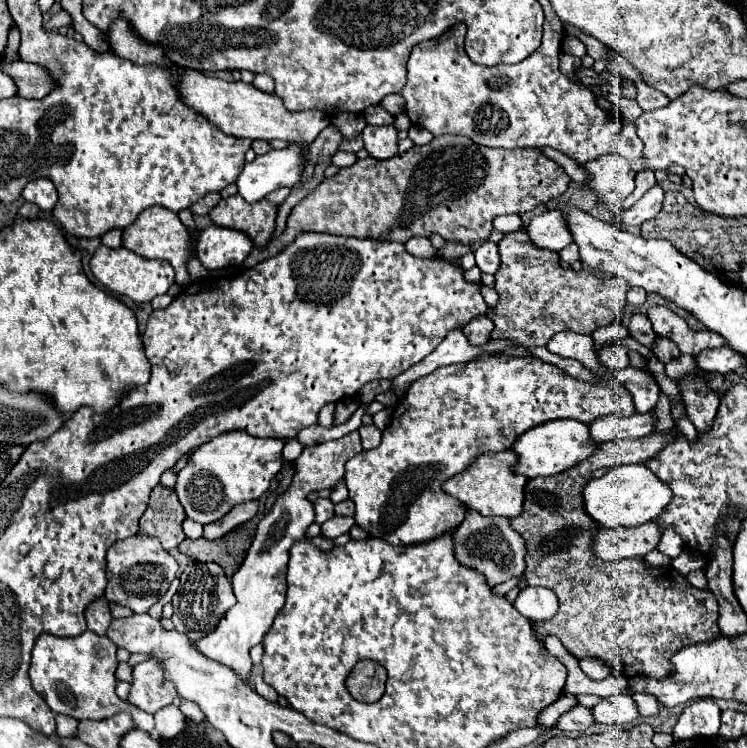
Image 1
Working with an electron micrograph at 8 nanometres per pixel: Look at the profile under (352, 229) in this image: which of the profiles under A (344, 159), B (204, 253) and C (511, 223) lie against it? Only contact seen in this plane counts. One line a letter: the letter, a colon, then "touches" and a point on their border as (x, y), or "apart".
A: touches (350, 165)
B: touches (247, 256)
C: touches (503, 214)

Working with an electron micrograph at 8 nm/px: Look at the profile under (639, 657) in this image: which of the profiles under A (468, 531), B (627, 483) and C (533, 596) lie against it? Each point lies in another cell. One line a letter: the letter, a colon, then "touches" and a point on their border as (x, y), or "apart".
A: touches (524, 544)
B: touches (586, 511)
C: touches (553, 593)

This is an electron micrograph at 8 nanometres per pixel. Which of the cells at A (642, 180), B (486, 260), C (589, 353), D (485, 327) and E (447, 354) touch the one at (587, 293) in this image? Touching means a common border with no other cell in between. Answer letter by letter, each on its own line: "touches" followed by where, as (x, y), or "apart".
A: apart
B: touches (499, 259)
C: touches (567, 329)
D: touches (493, 323)
E: touches (505, 338)

